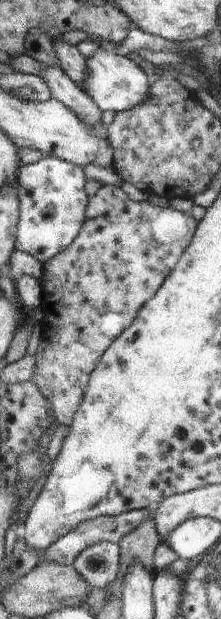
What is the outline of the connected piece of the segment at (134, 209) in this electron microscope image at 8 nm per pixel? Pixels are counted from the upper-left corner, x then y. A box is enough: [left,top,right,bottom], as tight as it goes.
[31,185,197,426]

